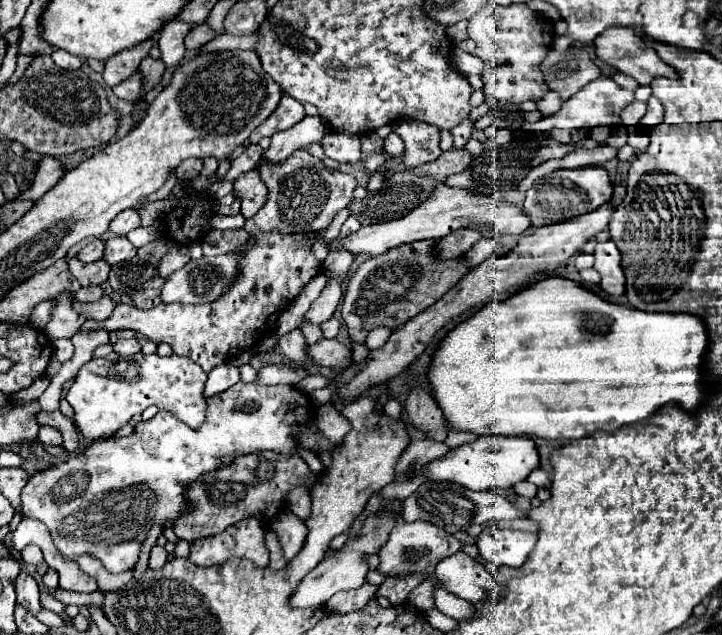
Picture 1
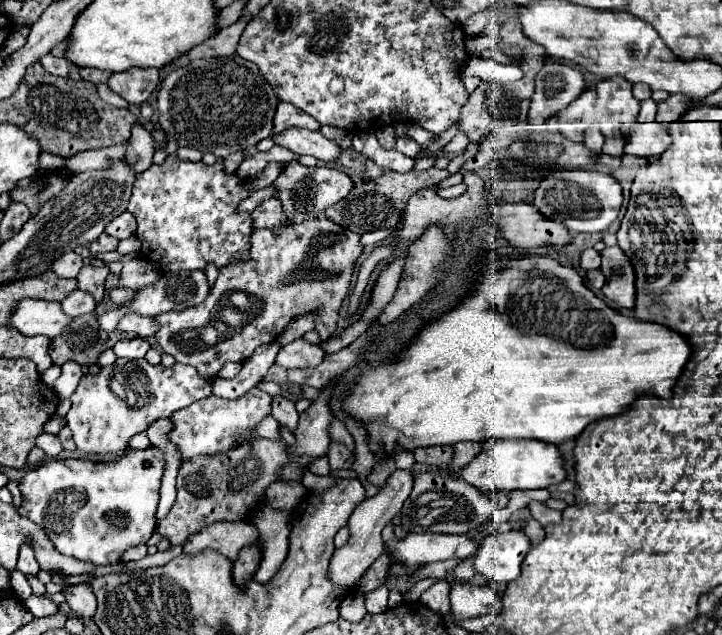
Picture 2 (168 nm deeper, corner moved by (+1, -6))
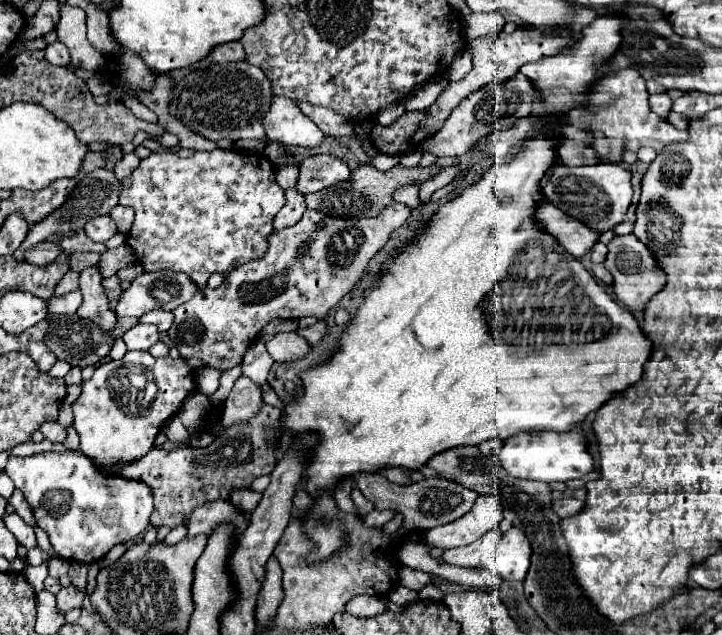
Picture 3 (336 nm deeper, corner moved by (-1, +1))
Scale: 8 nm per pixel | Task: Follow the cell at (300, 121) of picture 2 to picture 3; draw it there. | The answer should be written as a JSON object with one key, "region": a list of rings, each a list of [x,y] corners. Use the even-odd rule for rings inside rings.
{"region":[[[296,103],[300,107],[300,111],[312,119],[328,137],[348,137],[352,135],[352,121],[348,121],[342,115],[336,115],[334,111],[326,109],[326,107],[316,107],[310,103]]]}

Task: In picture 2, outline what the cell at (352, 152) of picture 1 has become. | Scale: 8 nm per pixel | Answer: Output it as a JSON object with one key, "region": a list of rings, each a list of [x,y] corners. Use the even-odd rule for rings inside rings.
{"region":[[[288,128],[286,132],[280,132],[278,136],[272,136],[272,140],[294,154],[308,154],[314,156],[320,162],[336,160],[340,154],[340,148],[336,142],[324,138],[320,132],[302,130],[302,128]]]}

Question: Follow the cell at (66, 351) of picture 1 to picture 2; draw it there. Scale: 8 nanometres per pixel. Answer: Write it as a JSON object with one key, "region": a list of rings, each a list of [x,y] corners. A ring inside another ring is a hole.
{"region":[[[66,362],[66,364],[62,366],[62,374],[60,374],[60,378],[58,378],[56,384],[52,386],[54,392],[56,392],[56,396],[58,396],[60,400],[70,398],[72,392],[76,390],[80,378],[82,378],[82,368],[80,368],[78,364],[74,364],[74,362]]]}

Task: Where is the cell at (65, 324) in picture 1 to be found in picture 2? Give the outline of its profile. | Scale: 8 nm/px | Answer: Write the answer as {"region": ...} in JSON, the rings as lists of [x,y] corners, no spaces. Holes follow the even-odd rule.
{"region":[[[26,298],[16,304],[16,310],[10,316],[10,322],[6,326],[18,330],[24,336],[42,334],[42,336],[54,338],[56,334],[68,328],[70,320],[72,318],[62,314],[62,308],[58,302]]]}

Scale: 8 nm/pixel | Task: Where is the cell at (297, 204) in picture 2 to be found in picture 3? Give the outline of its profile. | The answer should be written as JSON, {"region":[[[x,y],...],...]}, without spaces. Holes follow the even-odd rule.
{"region":[[[312,155],[300,163],[300,175],[296,181],[296,191],[308,195],[320,189],[326,189],[334,183],[348,181],[348,165],[334,155]]]}

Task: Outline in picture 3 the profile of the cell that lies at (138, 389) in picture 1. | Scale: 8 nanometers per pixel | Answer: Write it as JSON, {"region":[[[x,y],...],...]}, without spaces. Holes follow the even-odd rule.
{"region":[[[128,351],[120,361],[108,361],[104,365],[98,365],[94,375],[80,387],[82,393],[72,403],[74,429],[80,435],[80,451],[88,455],[104,473],[116,473],[110,469],[112,465],[140,459],[150,451],[150,447],[154,445],[154,437],[162,429],[162,425],[180,411],[186,397],[196,393],[196,375],[182,357],[156,359],[148,351]]]}

